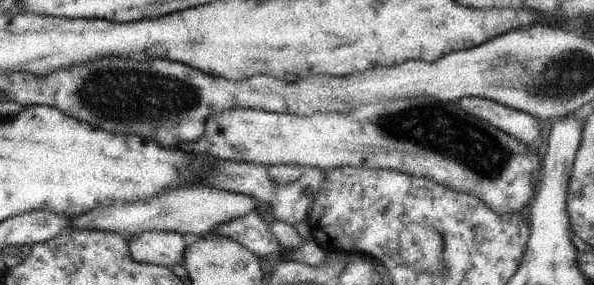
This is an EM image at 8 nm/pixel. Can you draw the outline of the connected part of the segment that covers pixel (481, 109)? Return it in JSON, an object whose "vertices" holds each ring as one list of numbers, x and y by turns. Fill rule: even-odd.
{"vertices":[[479,97,462,98,457,101,457,104,461,110,465,110,471,116,486,120,491,126,505,131,505,134,522,140,530,150,537,147,533,142,535,138,539,138,540,128,537,126,535,116]]}

